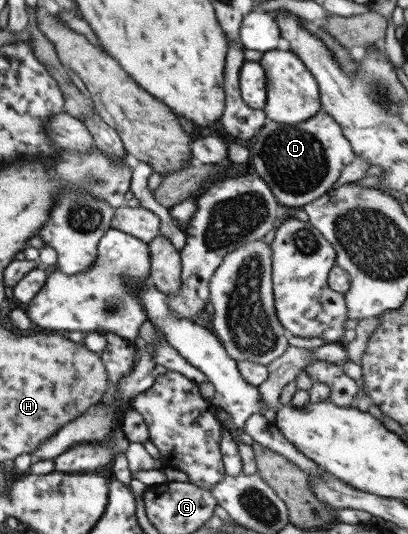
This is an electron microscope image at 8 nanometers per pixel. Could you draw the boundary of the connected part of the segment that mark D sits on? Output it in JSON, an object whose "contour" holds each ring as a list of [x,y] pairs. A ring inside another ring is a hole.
{"contour":[[[321,110],[299,123],[277,123],[266,118],[259,133],[251,140],[247,166],[265,181],[280,207],[300,208],[327,193],[354,153],[337,122]]]}

